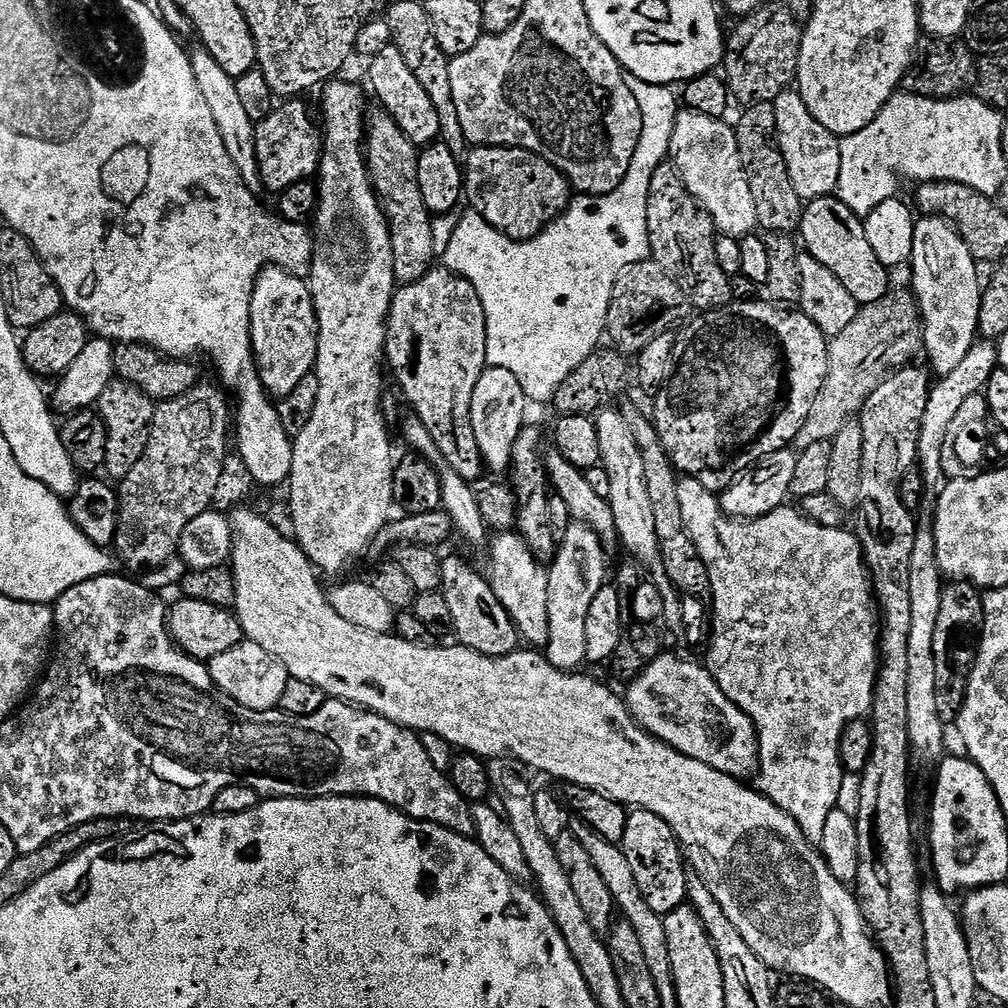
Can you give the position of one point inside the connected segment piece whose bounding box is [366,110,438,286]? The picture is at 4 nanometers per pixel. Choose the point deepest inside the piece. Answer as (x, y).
(392, 160)

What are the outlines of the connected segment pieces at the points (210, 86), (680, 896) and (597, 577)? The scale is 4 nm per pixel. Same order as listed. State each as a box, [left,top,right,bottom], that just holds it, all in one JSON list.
[[190,46,262,193],[622,810,687,917],[546,522,606,632]]

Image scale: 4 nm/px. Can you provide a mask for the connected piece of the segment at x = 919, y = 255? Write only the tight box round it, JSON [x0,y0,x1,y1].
[910,216,982,377]

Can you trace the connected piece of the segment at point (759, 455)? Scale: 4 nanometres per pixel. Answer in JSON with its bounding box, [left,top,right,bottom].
[722,311,829,481]

